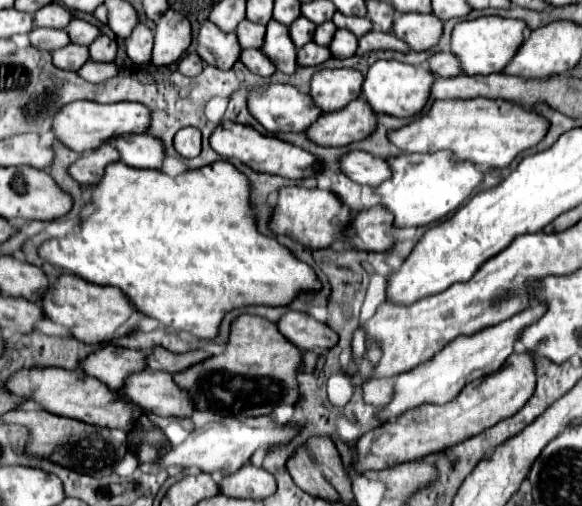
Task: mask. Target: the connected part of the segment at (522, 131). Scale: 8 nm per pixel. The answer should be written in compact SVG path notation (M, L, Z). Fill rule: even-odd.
M444 99L434 101L430 111L410 125L390 131L390 141L404 153L436 153L448 149L458 159L468 159L474 165L502 169L508 167L516 155L538 145L548 133L548 119L534 109L524 109L504 99Z

